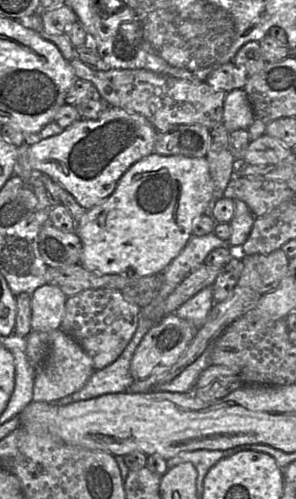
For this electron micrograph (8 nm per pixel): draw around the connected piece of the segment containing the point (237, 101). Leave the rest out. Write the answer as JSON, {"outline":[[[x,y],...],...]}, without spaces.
{"outline":[[[243,89],[227,93],[224,101],[223,125],[229,133],[247,130],[255,120],[251,103]]]}

